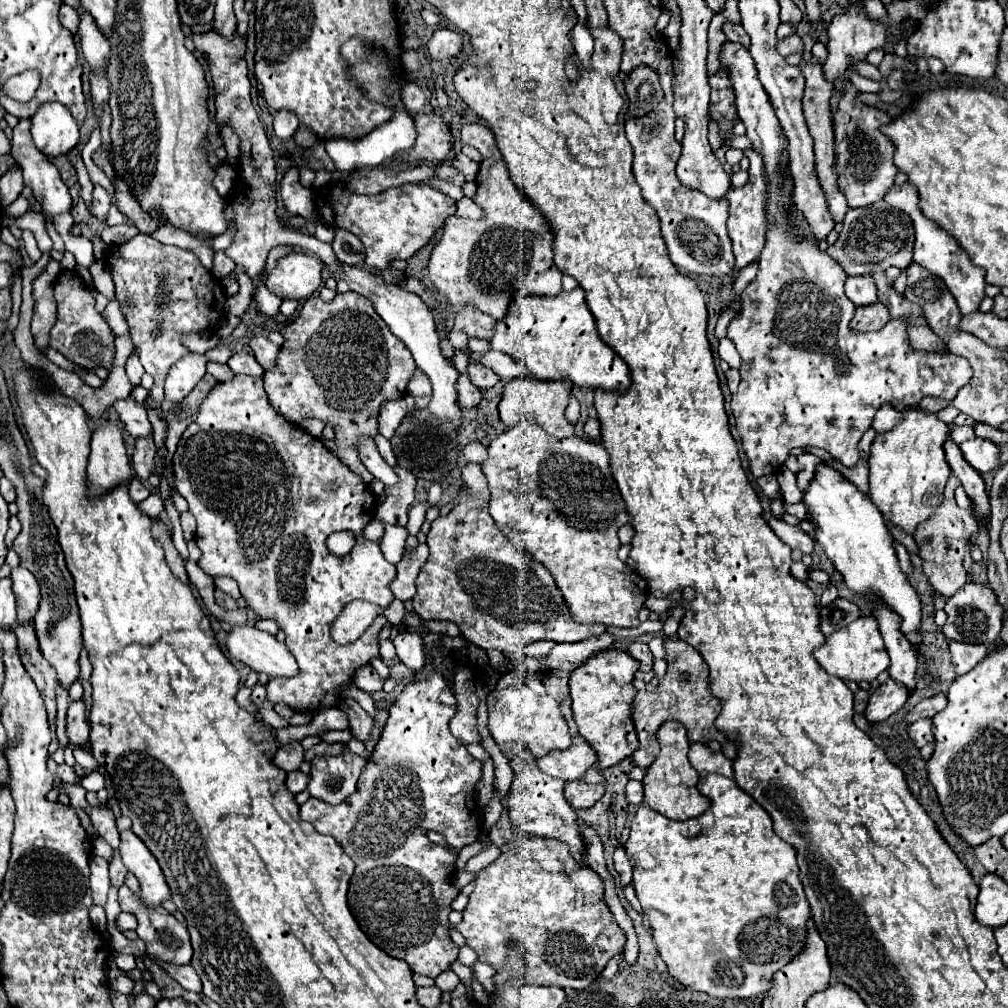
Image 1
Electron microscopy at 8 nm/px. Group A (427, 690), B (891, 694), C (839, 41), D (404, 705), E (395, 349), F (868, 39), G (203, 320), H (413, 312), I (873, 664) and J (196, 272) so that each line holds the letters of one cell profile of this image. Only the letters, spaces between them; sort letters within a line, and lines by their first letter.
A D
B
C F
E
G J
H
I

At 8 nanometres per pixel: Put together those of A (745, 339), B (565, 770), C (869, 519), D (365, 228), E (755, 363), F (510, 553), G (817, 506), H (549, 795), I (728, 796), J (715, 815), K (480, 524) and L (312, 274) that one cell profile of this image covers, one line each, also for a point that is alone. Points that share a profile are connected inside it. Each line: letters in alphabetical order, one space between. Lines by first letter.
A E
B
C G
D
F K
H
I J
L

